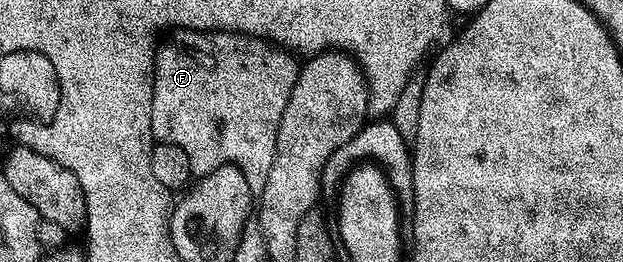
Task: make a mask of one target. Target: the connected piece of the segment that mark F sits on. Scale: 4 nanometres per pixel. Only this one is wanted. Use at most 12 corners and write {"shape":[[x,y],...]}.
{"shape":[[243,33],[155,50],[152,138],[192,174],[273,167],[300,62]]}

